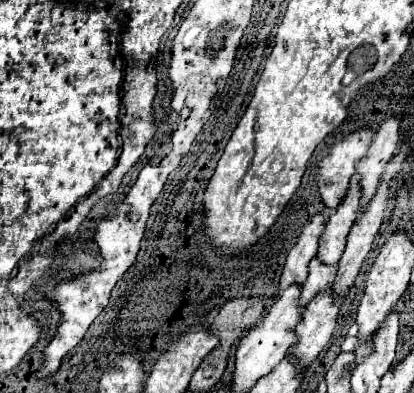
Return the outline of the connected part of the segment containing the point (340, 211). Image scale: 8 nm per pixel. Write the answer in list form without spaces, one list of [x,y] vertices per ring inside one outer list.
[[[354,175],[350,179],[350,187],[346,197],[342,199],[342,203],[338,205],[336,211],[332,211],[322,235],[320,235],[320,247],[318,247],[318,255],[316,259],[320,259],[326,265],[336,265],[344,245],[346,245],[346,237],[356,221],[358,215],[358,199],[360,199],[360,185],[358,185],[360,177]]]

